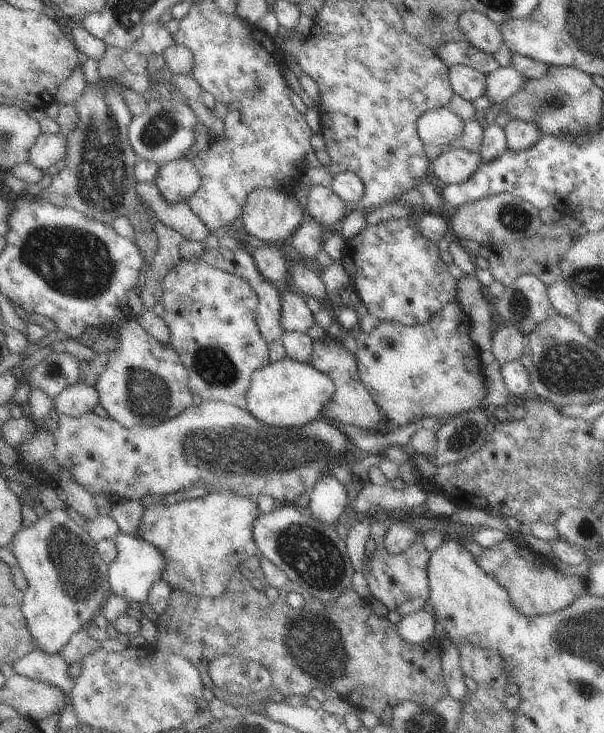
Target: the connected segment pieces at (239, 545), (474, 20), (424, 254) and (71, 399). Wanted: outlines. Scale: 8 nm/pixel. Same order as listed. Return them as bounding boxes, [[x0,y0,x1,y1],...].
[[136,490,259,598],[457,9,503,55],[342,208,457,325],[53,380,99,418]]

